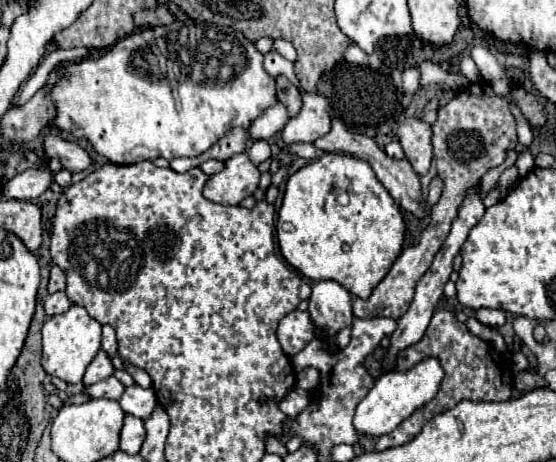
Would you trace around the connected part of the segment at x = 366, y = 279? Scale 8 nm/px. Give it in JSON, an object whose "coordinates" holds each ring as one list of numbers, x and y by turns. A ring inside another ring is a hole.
{"coordinates":[[325,152,319,158,305,164,301,170,297,170,293,176,289,176,283,194,283,204,279,208,277,240,285,260,303,276,311,280,335,280,351,294,365,300,369,298,373,288,385,278,395,258,401,254,403,238,405,222,401,216,401,208,385,190,385,186,377,180,373,168,365,160,347,154],[339,192,349,194,347,206,337,204,335,196]]}

